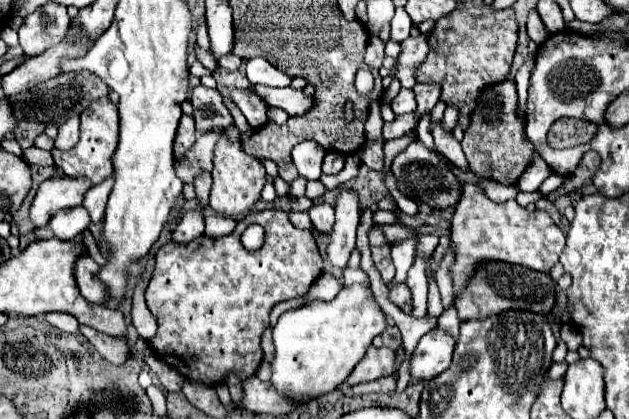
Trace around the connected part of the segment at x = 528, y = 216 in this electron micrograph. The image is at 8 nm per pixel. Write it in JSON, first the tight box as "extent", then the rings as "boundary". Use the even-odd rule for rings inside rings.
{"extent":[450,183,566,299],"boundary":[[[466,183],[462,187],[462,195],[456,205],[456,213],[452,217],[450,227],[454,247],[454,263],[450,265],[454,299],[458,299],[460,293],[466,289],[480,263],[504,261],[548,273],[558,263],[566,241],[564,233],[558,229],[558,225],[546,211],[528,211],[526,207],[520,207],[514,199],[494,203],[472,183]]]}

